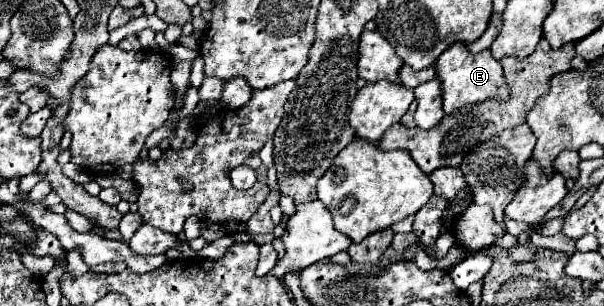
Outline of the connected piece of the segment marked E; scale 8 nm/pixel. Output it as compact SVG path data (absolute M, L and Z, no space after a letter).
M453 43L447 51L439 55L435 61L435 75L443 87L443 111L453 113L459 107L487 101L491 97L507 99L507 85L503 81L503 69L497 59L493 59L491 51L485 49L481 53L471 53L463 43Z

